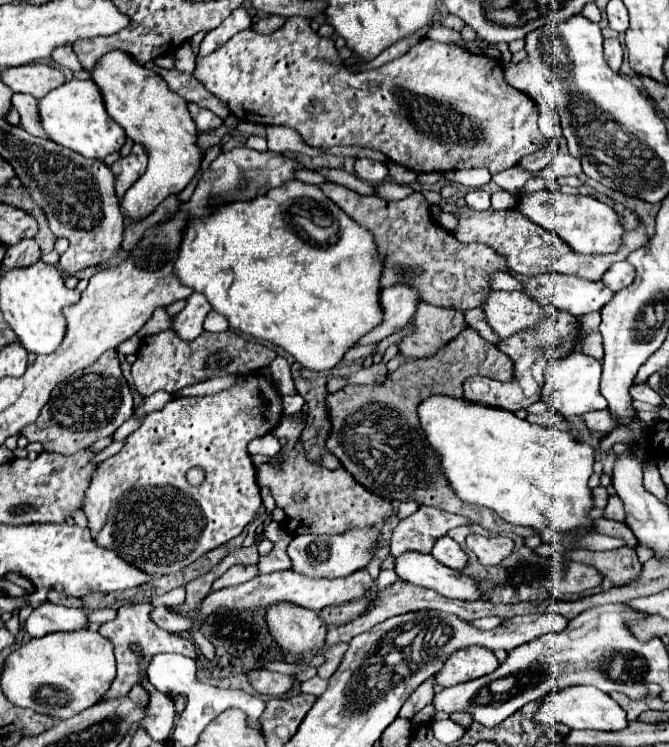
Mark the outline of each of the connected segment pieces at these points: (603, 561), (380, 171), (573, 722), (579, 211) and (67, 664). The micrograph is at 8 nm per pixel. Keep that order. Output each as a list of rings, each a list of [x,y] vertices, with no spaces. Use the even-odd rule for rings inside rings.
[[[628,546],[610,550],[610,552],[586,550],[584,554],[586,554],[586,562],[604,574],[604,584],[598,588],[598,592],[602,592],[606,588],[630,584],[632,580],[636,580],[640,576],[638,572],[642,572],[642,564],[638,560],[636,550],[632,550]]]
[[[358,158],[354,162],[354,176],[372,184],[378,184],[382,180],[386,180],[388,176],[388,168],[382,162],[374,162],[370,158]]]
[[[570,686],[570,688],[550,692],[548,696],[544,696],[542,706],[534,714],[534,722],[538,726],[546,726],[546,728],[556,726],[556,724],[566,724],[572,730],[584,730],[584,728],[622,730],[628,724],[626,712],[622,712],[622,708],[618,708],[618,704],[608,694],[602,694],[602,690],[598,690],[594,686]]]
[[[554,190],[538,192],[520,192],[516,198],[516,208],[530,218],[534,224],[556,232],[562,240],[570,244],[576,252],[582,254],[610,254],[616,252],[622,244],[622,222],[616,210],[608,204],[598,202],[590,196],[570,196]]]
[[[82,628],[46,634],[44,638],[32,638],[28,644],[22,644],[4,662],[2,688],[12,704],[64,720],[98,704],[114,678],[116,660],[110,640],[90,628]]]

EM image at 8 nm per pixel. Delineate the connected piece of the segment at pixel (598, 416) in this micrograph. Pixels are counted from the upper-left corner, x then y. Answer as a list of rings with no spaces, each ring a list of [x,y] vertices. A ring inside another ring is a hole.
[[[598,410],[598,412],[588,412],[586,416],[582,416],[582,420],[586,422],[586,426],[590,430],[596,430],[596,432],[604,432],[604,434],[610,434],[614,430],[614,422],[612,422],[612,416],[608,410]]]

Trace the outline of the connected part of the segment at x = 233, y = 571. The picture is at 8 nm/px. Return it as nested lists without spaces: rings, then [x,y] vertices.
[[[232,566],[228,568],[228,572],[224,576],[220,576],[214,584],[212,584],[212,590],[222,590],[226,586],[236,586],[236,584],[242,584],[242,582],[248,582],[252,580],[254,576],[258,576],[258,566]]]

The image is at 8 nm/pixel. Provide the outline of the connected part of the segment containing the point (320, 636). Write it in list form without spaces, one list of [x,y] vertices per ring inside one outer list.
[[[278,602],[266,608],[266,622],[270,634],[286,656],[306,656],[324,644],[326,624],[314,610]]]

